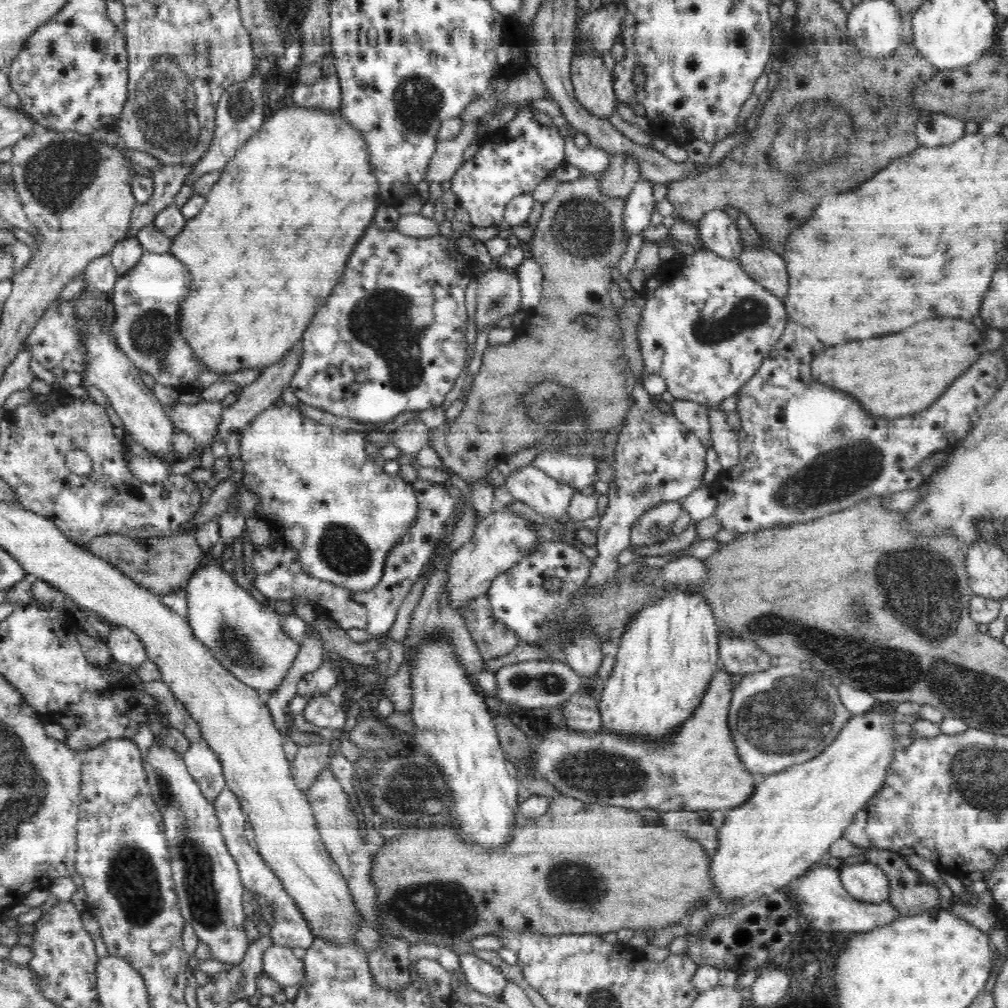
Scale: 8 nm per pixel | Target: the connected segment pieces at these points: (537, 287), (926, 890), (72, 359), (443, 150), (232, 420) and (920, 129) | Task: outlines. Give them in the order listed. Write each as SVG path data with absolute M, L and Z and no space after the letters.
M529 255L516 268L521 288L521 309L532 310L542 298L543 270Z
M867 849L862 854L866 862L878 865L888 876L891 887L889 896L890 904L894 907L898 916L907 917L928 913L939 908L940 895L934 882L928 882L922 873L916 871L906 864L904 856L900 853L884 849Z
M54 299L50 303L49 310L34 326L32 334L29 336L29 347L33 353L33 358L46 368L63 368L66 372L78 372L83 375L83 366L85 365L85 352L83 352L83 343L77 336L75 330L75 316L71 313L72 304L70 299L60 302Z
M480 120L464 123L460 132L450 140L437 141L435 153L430 160L425 182L443 183L450 181L458 168L464 164L464 152L466 148L476 140L476 134L480 127Z
M301 343L296 344L292 348L292 352L278 364L270 366L268 370L260 372L259 377L248 386L245 386L238 394L238 399L232 403L228 408L222 412L222 420L220 420L220 426L218 426L218 434L216 434L216 441L226 441L229 432L241 431L253 418L256 418L260 414L260 411L266 410L266 407L274 404L274 402L280 399L280 394L284 388L288 388L291 377L295 372L295 368L298 365L299 358L303 348Z
M924 112L918 117L915 133L920 146L946 146L964 136L965 122L958 117L938 112Z

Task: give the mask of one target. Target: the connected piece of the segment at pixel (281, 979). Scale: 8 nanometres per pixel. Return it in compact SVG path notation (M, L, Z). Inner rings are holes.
M272 945L263 958L263 972L281 987L298 987L305 982L304 961L292 953L290 947Z

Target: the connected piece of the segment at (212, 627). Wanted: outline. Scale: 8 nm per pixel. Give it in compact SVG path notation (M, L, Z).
M206 558L183 588L188 605L188 624L194 636L238 680L257 691L272 693L278 690L278 684L288 674L301 646L280 627L280 614L270 610L252 591L244 590L233 574L221 567L221 562L222 559Z

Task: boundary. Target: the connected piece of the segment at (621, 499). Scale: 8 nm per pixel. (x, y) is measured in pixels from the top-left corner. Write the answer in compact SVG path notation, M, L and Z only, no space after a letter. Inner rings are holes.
M642 381L635 384L632 393L635 404L628 410L624 426L619 432L614 450L614 480L606 494L608 508L600 518L595 545L598 555L592 561L592 570L585 584L602 585L615 576L618 555L631 546L632 526L642 513L656 504L677 501L702 486L706 472L706 446L698 435L686 428L675 416L662 412L652 403Z

